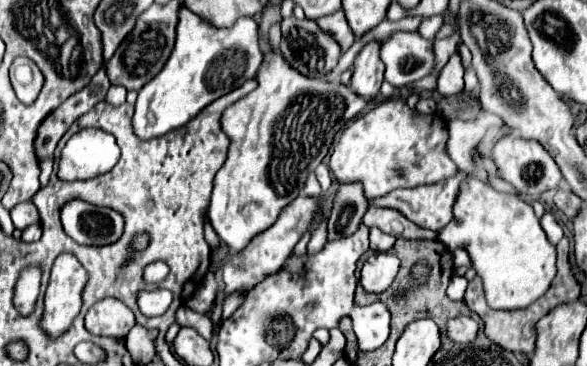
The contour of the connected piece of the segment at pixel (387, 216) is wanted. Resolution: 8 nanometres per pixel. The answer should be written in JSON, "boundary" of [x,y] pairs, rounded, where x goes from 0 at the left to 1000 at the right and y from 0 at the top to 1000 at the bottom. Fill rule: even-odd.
{"boundary":[[[629,566],[618,593],[618,615],[646,620],[652,637],[663,637],[670,648],[687,648],[687,653],[741,653],[744,648],[741,631],[710,620],[687,582],[673,571]]]}

